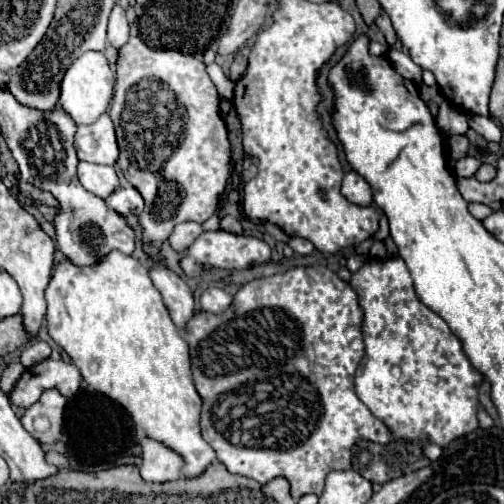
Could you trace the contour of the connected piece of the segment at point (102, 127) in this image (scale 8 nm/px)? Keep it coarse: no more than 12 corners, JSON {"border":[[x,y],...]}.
{"border":[[108,113],[80,125],[80,161],[116,165],[118,143]]}

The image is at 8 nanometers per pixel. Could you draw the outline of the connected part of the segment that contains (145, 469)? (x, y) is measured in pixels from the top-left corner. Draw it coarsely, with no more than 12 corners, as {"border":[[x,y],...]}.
{"border":[[140,437],[140,475],[162,483],[182,477],[176,451]]}

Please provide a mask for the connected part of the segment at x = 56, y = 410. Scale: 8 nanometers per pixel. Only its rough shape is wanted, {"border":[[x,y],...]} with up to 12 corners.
{"border":[[56,389],[20,421],[38,443],[62,437],[66,399]]}

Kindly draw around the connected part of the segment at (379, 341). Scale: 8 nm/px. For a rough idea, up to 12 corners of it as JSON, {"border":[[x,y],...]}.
{"border":[[402,257],[350,285],[356,395],[414,455],[478,429],[478,385]]}

